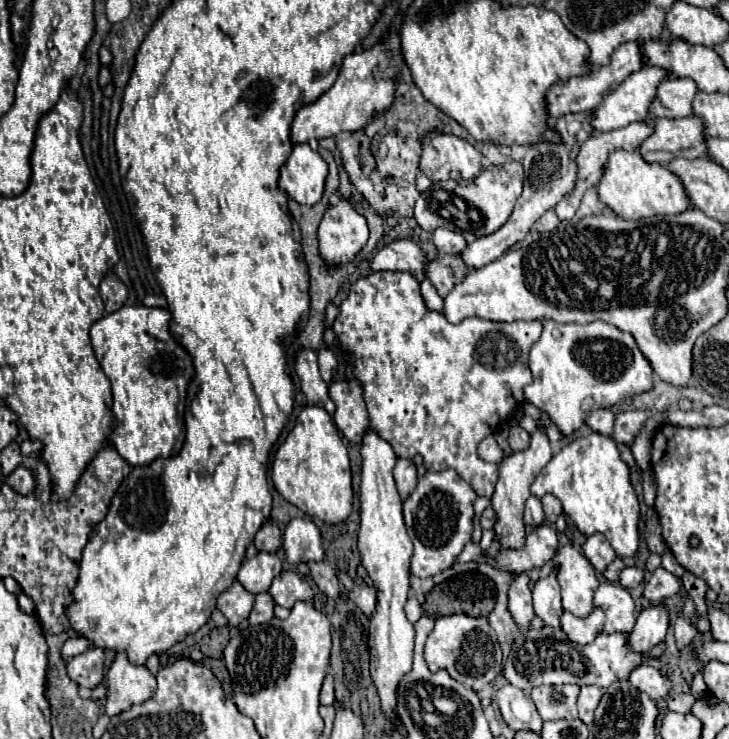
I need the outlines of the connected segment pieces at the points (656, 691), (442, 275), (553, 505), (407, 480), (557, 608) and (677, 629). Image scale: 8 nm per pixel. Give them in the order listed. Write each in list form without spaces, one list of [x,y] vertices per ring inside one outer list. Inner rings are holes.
[[[640,665],[636,667],[632,673],[630,673],[630,683],[644,691],[650,699],[660,699],[660,697],[666,697],[672,689],[672,683],[662,677],[662,673],[652,667],[652,665]]]
[[[444,255],[440,259],[426,263],[426,275],[432,281],[432,285],[438,289],[440,297],[446,297],[446,293],[464,279],[466,267],[458,255]]]
[[[544,495],[540,501],[542,501],[542,507],[544,507],[546,523],[552,525],[562,515],[562,505],[560,505],[560,501],[554,495]]]
[[[398,459],[396,467],[394,467],[394,481],[396,481],[396,489],[400,493],[400,499],[406,499],[418,481],[416,465],[410,459]]]
[[[554,575],[536,581],[534,589],[534,613],[544,621],[544,625],[560,627],[560,615],[562,615],[562,603],[560,603],[560,585]]]
[[[680,615],[680,617],[674,621],[674,635],[676,635],[678,649],[690,645],[692,639],[698,635],[696,623],[694,623],[694,621],[688,621],[688,619],[684,619],[684,615]]]

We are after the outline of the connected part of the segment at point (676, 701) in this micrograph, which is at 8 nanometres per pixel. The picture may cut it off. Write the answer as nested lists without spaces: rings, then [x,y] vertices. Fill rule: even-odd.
[[[676,693],[668,699],[668,709],[678,711],[678,713],[688,713],[692,703],[694,703],[694,697],[690,693]]]

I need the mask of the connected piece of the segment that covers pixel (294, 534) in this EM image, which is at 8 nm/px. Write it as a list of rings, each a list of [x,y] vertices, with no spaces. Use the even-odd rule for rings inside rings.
[[[308,517],[292,519],[284,533],[284,551],[294,565],[300,561],[322,561],[324,547],[318,525]]]

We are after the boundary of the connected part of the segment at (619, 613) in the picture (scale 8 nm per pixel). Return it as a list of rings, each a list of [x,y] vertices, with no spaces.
[[[602,581],[594,593],[594,605],[606,613],[604,631],[606,633],[630,633],[634,627],[634,599],[618,583]]]

